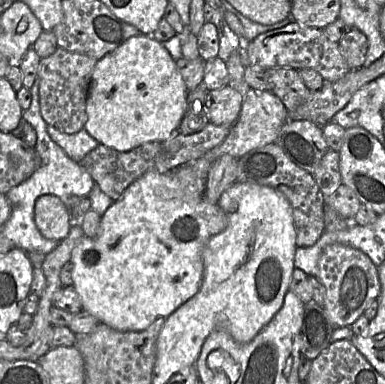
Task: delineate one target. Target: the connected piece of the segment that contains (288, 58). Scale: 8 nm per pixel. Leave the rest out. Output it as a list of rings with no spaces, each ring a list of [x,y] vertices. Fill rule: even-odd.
[[[297,21],[262,33],[251,40],[245,50],[245,66],[246,64],[262,69],[310,68],[318,72],[326,81],[336,81],[351,70],[342,56],[338,42],[329,39],[323,29],[309,27]]]

